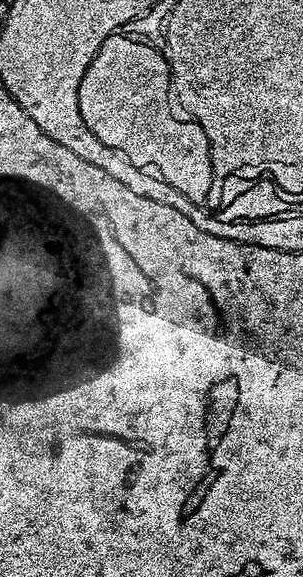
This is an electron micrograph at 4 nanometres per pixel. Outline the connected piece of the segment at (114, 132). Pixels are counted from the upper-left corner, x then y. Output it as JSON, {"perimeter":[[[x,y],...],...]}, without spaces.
{"perimeter":[[[117,33],[102,41],[94,61],[90,61],[78,89],[78,109],[82,109],[82,121],[98,141],[121,151],[135,167],[155,169],[178,193],[204,205],[212,193],[208,138],[195,123],[179,123],[172,116],[170,90],[165,52],[127,33]]]}

